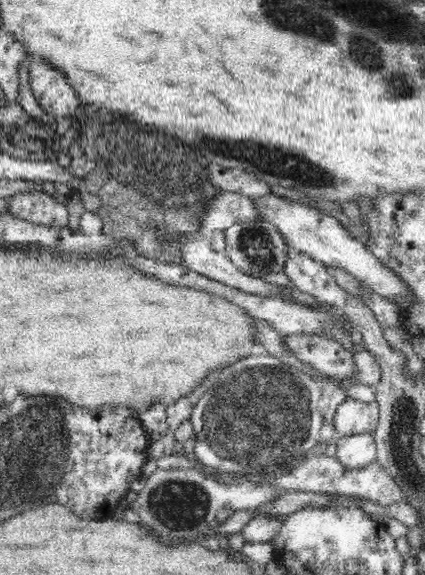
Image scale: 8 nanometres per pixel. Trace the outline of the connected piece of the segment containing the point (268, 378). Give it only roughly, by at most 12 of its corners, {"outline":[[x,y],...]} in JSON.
{"outline":[[276,356],[223,368],[196,402],[209,475],[264,478],[336,438],[334,412],[380,367],[309,376]]}

